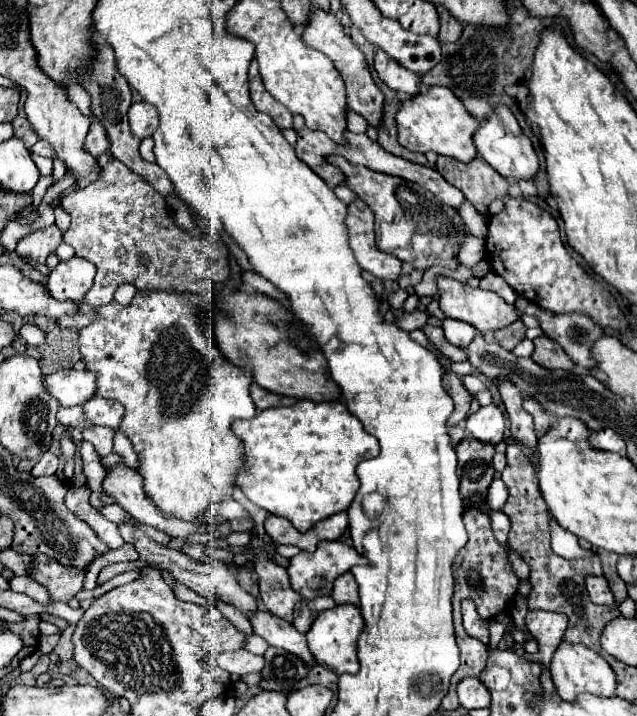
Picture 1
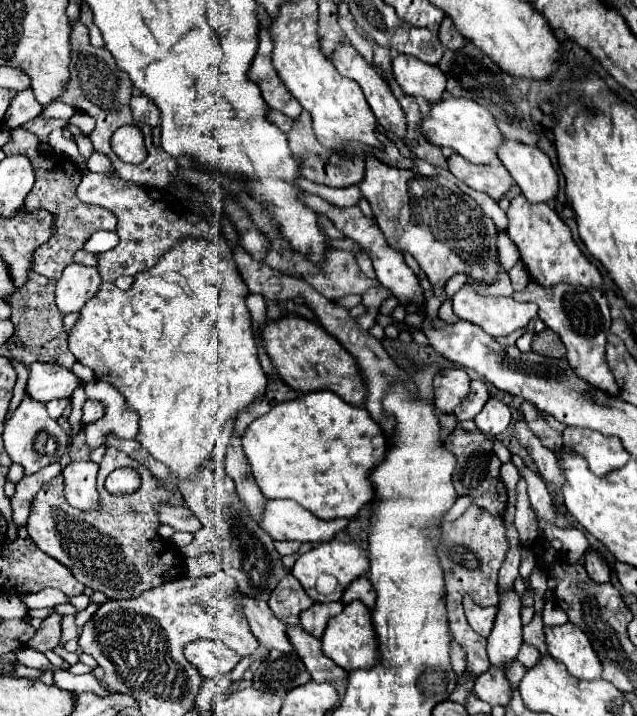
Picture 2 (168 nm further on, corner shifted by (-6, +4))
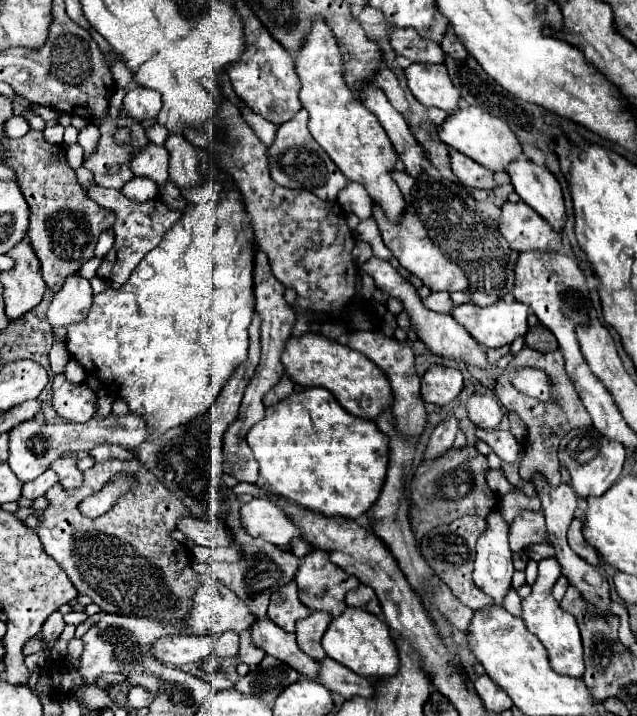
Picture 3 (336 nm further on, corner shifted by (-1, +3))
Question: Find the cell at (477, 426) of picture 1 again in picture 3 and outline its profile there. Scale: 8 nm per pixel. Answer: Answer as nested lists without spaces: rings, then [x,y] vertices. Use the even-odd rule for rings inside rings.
[[[472,394],[466,400],[468,418],[478,428],[496,428],[500,424],[500,406],[498,400],[488,394]]]

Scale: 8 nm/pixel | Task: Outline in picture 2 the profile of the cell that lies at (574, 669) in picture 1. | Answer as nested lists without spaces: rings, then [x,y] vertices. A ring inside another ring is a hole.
[[[571,623],[553,629],[545,627],[545,635],[551,657],[565,665],[567,673],[585,681],[601,679],[603,665],[597,653],[593,651],[589,637],[579,627]]]

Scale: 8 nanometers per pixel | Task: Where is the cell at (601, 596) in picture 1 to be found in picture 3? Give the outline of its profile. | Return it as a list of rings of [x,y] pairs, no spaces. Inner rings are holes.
[[[574,518],[574,522],[570,524],[570,530],[568,530],[568,544],[570,548],[582,556],[586,562],[590,562],[592,566],[598,566],[600,564],[600,558],[598,558],[598,552],[594,550],[594,546],[590,546],[582,534],[582,518]]]

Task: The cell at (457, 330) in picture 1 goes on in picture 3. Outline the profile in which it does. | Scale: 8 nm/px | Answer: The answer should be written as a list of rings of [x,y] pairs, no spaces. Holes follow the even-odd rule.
[[[432,292],[428,298],[422,300],[422,304],[434,312],[442,312],[448,314],[452,310],[452,300],[448,292]]]

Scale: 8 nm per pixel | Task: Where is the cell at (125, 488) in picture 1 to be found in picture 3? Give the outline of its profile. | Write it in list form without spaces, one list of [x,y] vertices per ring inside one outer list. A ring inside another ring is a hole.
[[[184,518],[178,522],[178,530],[184,532],[188,540],[212,550],[232,544],[232,534],[230,530],[226,530],[226,526],[222,526],[222,522],[204,522],[196,518]]]

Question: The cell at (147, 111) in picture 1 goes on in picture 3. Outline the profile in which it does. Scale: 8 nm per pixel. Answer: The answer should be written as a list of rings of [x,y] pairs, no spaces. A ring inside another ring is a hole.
[[[136,86],[136,88],[128,90],[124,96],[124,110],[140,122],[156,118],[160,108],[162,108],[162,98],[156,90]]]

